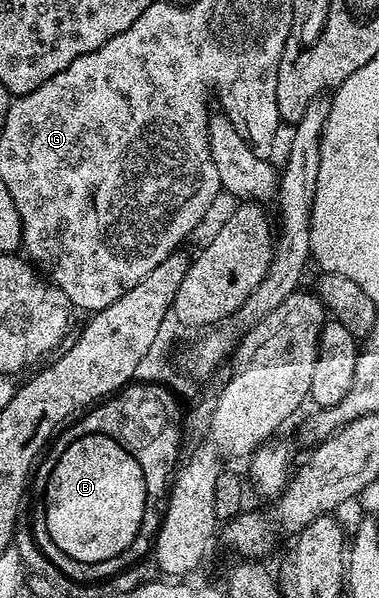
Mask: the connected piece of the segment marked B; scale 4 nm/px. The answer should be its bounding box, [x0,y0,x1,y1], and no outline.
[48,438,142,562]

